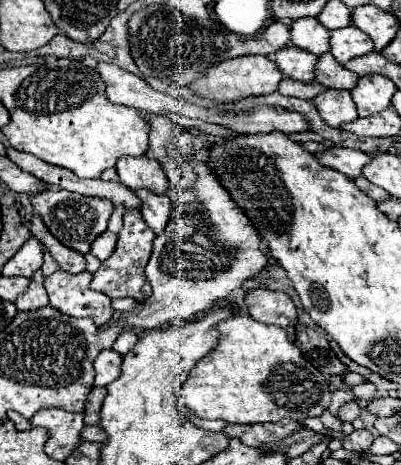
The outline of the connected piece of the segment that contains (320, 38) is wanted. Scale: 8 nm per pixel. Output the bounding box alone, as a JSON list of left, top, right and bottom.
[291,18,329,56]

